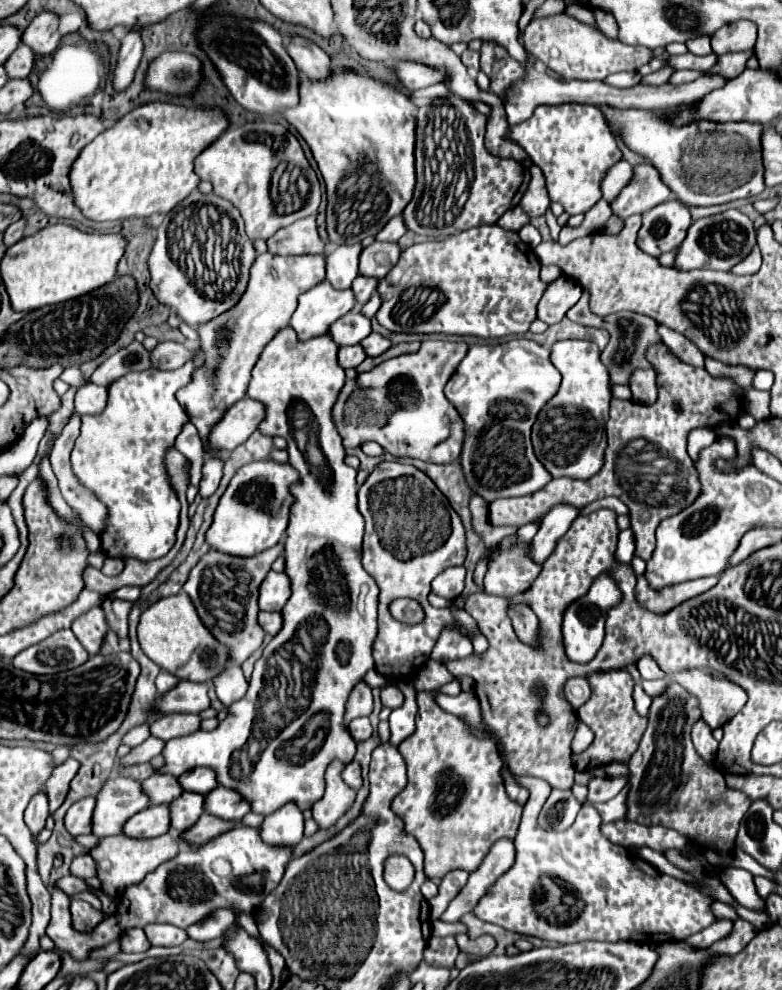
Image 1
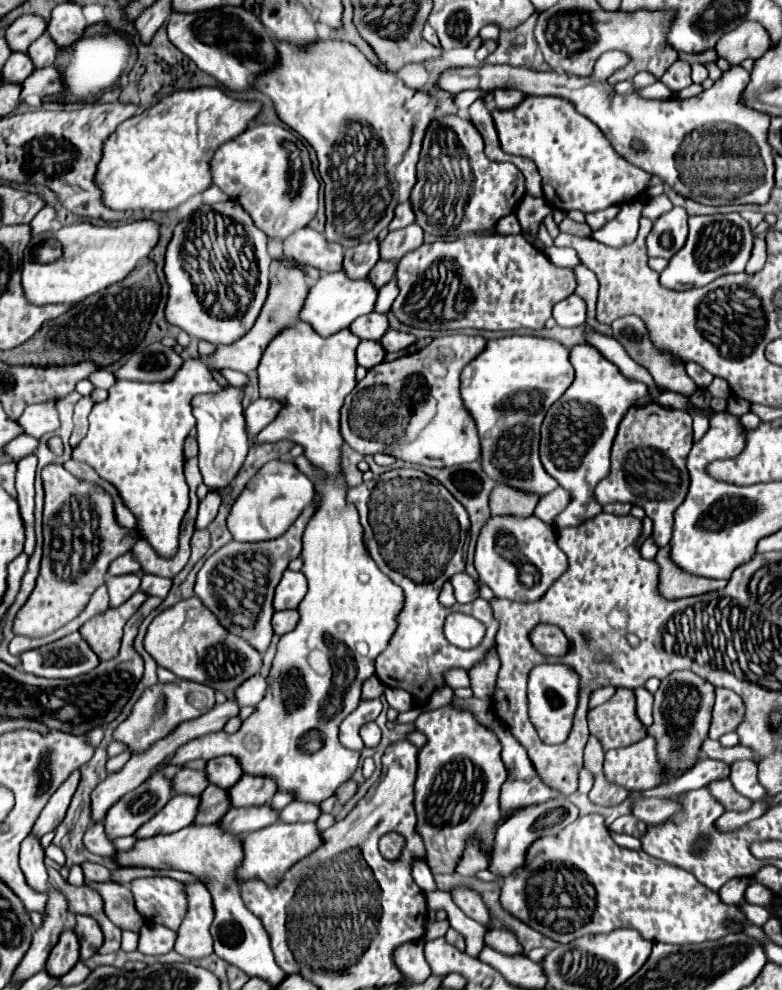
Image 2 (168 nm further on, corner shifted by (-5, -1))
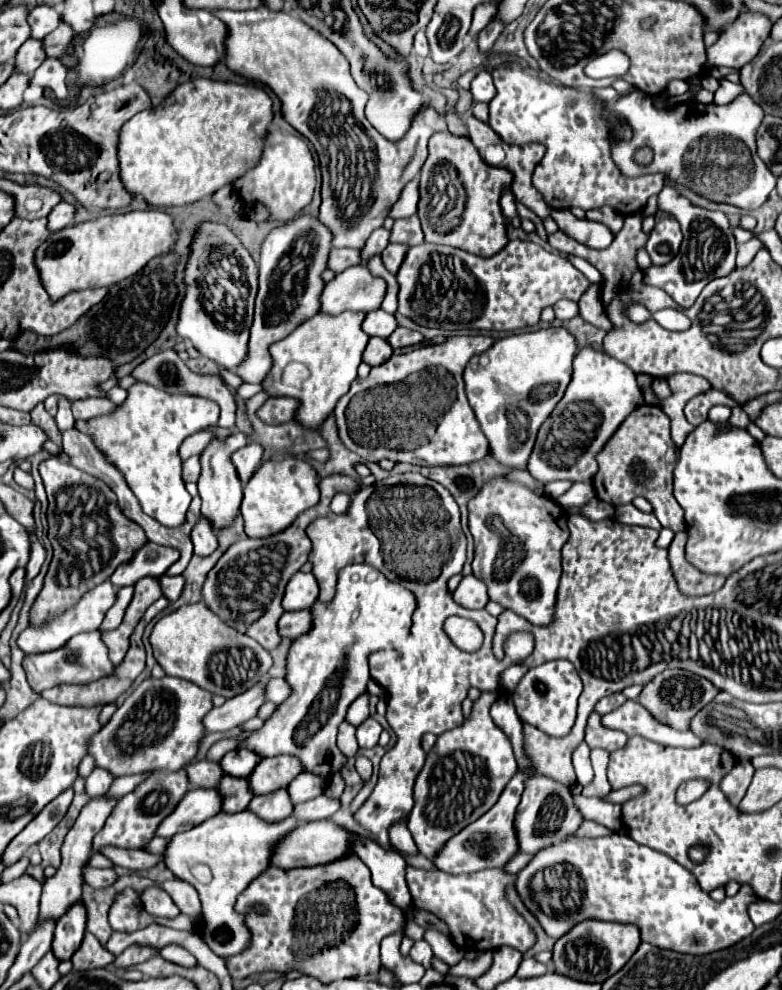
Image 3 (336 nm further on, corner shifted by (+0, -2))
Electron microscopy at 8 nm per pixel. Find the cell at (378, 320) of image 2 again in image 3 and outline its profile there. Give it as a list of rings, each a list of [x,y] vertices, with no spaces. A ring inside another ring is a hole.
[[[377,309],[377,311],[367,313],[367,317],[363,321],[363,329],[371,337],[383,337],[383,339],[387,339],[397,329],[397,319],[395,319],[395,315],[385,313],[383,309]]]

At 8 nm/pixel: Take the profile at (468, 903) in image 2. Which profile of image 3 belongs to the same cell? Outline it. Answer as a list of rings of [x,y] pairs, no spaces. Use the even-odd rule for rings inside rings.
[[[407,865],[407,885],[413,907],[433,913],[447,925],[453,943],[457,933],[465,939],[465,945],[473,947],[475,951],[493,951],[497,947],[509,945],[519,953],[525,953],[535,945],[535,931],[505,895],[507,885],[515,885],[515,881],[517,875],[507,873],[505,869],[485,869],[471,875],[449,875],[439,869],[425,871]]]

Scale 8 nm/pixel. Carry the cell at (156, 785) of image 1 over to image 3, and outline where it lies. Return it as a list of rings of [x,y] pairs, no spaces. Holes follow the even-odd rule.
[[[197,761],[187,765],[187,775],[193,787],[217,787],[221,777],[223,777],[223,769],[217,761]]]

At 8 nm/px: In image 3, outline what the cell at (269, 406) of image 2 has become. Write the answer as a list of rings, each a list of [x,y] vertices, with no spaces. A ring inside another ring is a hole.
[[[271,397],[259,409],[259,417],[269,425],[279,425],[293,421],[297,409],[299,409],[299,401],[293,397]]]

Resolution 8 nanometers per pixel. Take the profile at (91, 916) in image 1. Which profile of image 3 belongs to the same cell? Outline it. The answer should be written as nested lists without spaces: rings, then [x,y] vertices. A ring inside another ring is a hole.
[[[85,933],[79,951],[75,951],[75,955],[71,957],[75,971],[103,969],[103,967],[109,967],[113,961],[115,961],[115,957],[99,941],[95,941],[95,937],[91,937],[91,933]]]

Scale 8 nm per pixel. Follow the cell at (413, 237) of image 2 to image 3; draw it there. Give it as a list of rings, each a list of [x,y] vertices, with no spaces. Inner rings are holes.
[[[407,217],[407,219],[397,219],[393,229],[391,229],[391,243],[405,243],[405,245],[419,245],[423,243],[423,231],[419,217]]]

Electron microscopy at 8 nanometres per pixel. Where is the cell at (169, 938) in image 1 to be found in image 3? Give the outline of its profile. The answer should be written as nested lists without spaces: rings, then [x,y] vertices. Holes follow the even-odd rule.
[[[129,947],[129,949],[125,949],[119,957],[115,957],[115,961],[113,961],[113,967],[115,969],[119,969],[119,971],[123,971],[123,969],[127,969],[127,967],[133,967],[133,965],[137,965],[137,963],[143,963],[143,961],[147,961],[147,957],[153,957],[153,955],[157,955],[159,951],[157,949],[143,949],[143,947]]]

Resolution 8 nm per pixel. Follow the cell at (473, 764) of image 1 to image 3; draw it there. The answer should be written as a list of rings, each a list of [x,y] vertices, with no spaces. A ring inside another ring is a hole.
[[[481,693],[479,701],[473,705],[471,719],[467,719],[459,729],[439,735],[435,749],[427,755],[427,761],[417,777],[409,831],[417,849],[427,859],[435,857],[435,849],[439,849],[447,837],[453,837],[459,829],[487,813],[517,773],[511,741],[489,715],[493,701],[495,697],[491,697],[491,693]]]

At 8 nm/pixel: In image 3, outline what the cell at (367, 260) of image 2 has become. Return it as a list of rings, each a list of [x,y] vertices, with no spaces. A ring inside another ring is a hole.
[[[377,229],[375,233],[371,233],[367,245],[363,247],[363,259],[369,259],[371,253],[381,253],[387,245],[389,245],[389,235],[391,231],[389,229]]]

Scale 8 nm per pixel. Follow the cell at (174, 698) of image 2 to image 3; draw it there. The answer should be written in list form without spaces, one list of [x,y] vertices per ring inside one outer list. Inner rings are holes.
[[[177,677],[145,679],[91,737],[89,755],[95,759],[95,767],[109,771],[113,777],[183,769],[195,759],[205,737],[203,717],[213,707],[211,697],[209,691]]]

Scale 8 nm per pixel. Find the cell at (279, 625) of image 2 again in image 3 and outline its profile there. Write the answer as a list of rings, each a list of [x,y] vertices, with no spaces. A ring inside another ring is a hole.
[[[311,609],[287,611],[287,613],[283,613],[283,617],[279,619],[281,637],[287,637],[287,639],[297,639],[297,637],[309,633],[311,629],[313,629]]]

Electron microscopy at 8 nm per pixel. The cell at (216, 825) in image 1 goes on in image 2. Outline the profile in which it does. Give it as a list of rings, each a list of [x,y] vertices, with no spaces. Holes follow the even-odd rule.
[[[264,804],[260,808],[230,808],[218,826],[230,834],[244,836],[248,832],[270,826],[276,820],[278,820],[278,814],[270,810],[268,804]]]

